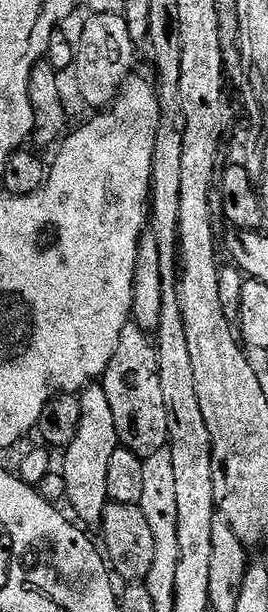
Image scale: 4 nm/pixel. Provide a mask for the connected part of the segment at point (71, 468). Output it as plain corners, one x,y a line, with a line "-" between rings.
92,384
78,395
81,404
81,420
77,424
77,436
67,449
62,451
63,486
67,489
65,500
75,510
75,517
84,527
98,527
103,521
103,514
109,505
109,460
113,460
113,452
120,449
121,443
117,436
117,424
113,424
113,408
109,408
109,396
105,396
102,385

